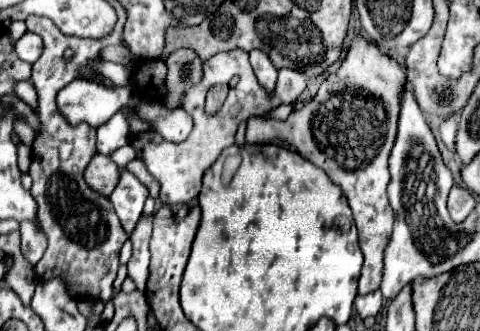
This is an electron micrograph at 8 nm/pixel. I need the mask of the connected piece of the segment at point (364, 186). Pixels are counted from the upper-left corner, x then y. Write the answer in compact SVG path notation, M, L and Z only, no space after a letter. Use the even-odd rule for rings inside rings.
M356 36L346 60L338 68L336 74L328 76L318 94L304 104L300 110L294 110L288 120L276 120L276 118L260 118L252 116L248 118L248 128L246 128L246 142L256 144L256 142L270 142L276 138L286 140L292 144L302 158L312 162L314 166L322 168L328 178L342 188L344 196L348 198L348 204L354 214L354 224L358 228L358 238L360 238L360 248L364 254L364 264L362 264L362 276L358 284L358 294L368 294L380 288L380 278L384 272L384 246L388 244L388 238L392 234L392 224L394 224L394 214L388 204L386 196L386 186L390 182L390 172L388 172L388 156L394 146L396 138L396 122L398 122L398 112L400 112L400 92L406 84L406 76L402 68L398 66L396 60L392 60L386 54L380 54L374 46L370 46L364 38ZM368 84L374 84L374 96L378 100L372 100L368 96Z

